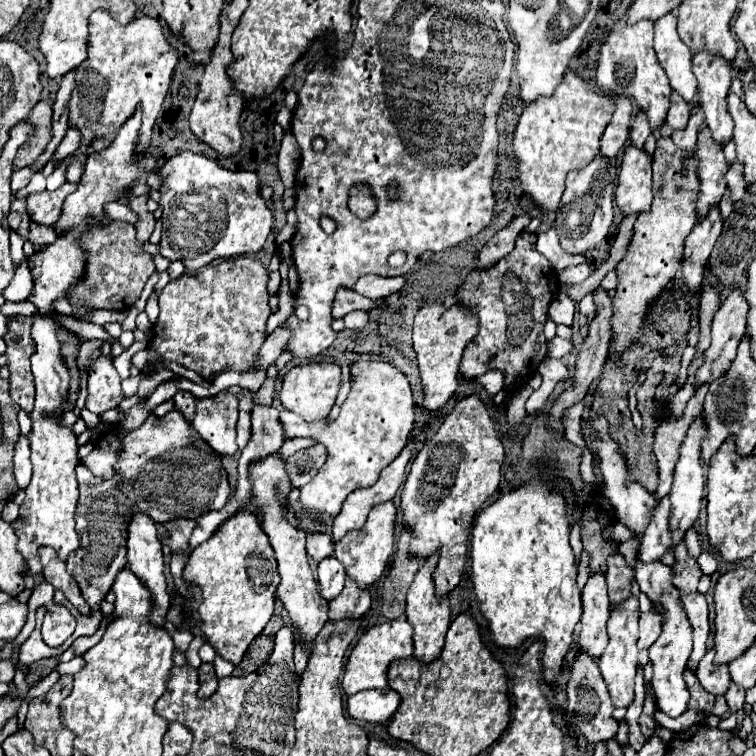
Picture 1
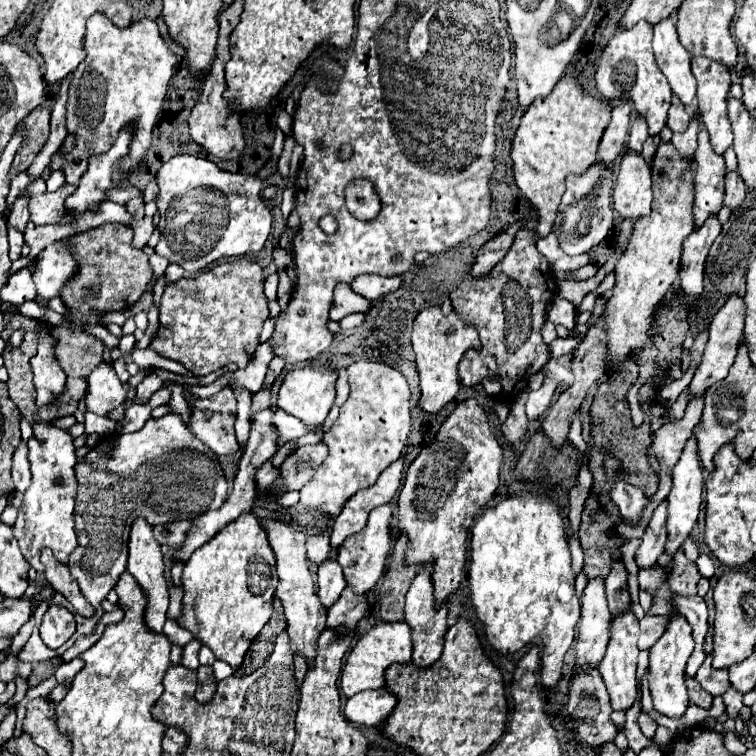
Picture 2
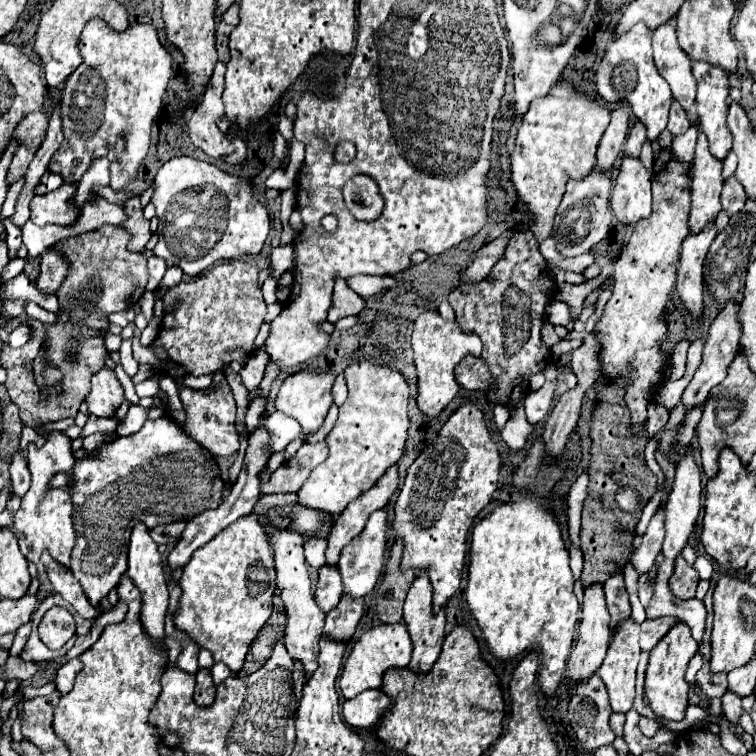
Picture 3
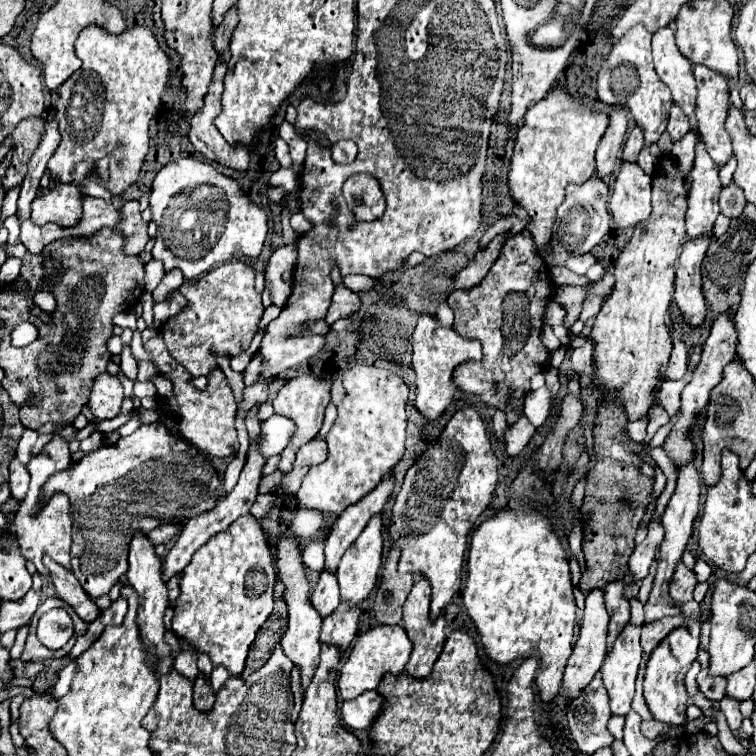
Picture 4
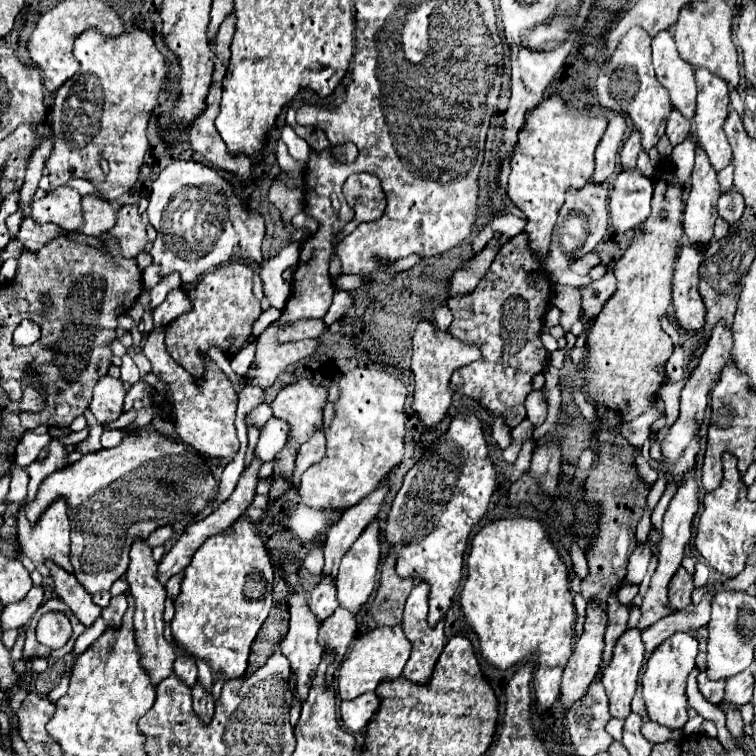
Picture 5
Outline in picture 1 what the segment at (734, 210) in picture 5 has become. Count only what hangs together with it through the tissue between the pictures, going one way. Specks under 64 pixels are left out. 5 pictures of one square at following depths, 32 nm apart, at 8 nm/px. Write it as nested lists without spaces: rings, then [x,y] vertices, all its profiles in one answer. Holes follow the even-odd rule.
[[[734,160],[728,174],[726,174],[726,180],[728,180],[728,188],[732,192],[732,200],[740,200],[744,196],[744,190],[746,190],[746,180],[744,180],[744,174],[740,172],[740,160]]]

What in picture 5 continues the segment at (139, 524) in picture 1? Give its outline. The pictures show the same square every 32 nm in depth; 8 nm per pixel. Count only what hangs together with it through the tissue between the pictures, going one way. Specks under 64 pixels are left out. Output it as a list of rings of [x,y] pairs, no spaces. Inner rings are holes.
[[[136,540],[130,550],[130,568],[126,572],[126,580],[132,588],[132,594],[136,598],[136,614],[134,614],[134,626],[136,626],[136,642],[142,654],[142,666],[152,676],[152,682],[158,684],[162,678],[172,674],[172,664],[176,658],[176,650],[172,644],[164,640],[164,602],[166,602],[166,588],[158,580],[158,562],[152,558],[152,548],[146,540]]]

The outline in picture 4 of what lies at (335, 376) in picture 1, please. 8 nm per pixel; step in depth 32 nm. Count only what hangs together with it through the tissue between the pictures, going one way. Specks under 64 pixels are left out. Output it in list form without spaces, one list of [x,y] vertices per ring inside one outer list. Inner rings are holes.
[[[302,374],[302,376],[296,376],[296,378],[288,380],[288,382],[282,386],[282,390],[278,392],[276,400],[272,402],[274,412],[292,418],[292,420],[296,422],[296,426],[298,426],[296,436],[290,440],[290,444],[288,444],[288,446],[282,450],[282,454],[280,454],[282,460],[280,460],[280,464],[278,464],[278,470],[284,470],[284,472],[290,470],[298,448],[300,448],[302,444],[306,444],[308,440],[312,440],[312,438],[318,434],[318,430],[320,430],[320,426],[322,426],[322,420],[324,420],[324,410],[326,410],[326,406],[330,404],[330,386],[332,386],[332,380],[330,380],[330,378],[318,378],[318,376],[312,376],[312,374]]]

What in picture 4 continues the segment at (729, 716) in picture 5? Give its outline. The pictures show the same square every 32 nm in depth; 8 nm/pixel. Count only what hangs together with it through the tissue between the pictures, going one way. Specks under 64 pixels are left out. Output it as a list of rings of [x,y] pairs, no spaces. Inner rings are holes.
[[[724,696],[724,700],[720,700],[720,710],[724,712],[726,720],[728,720],[728,726],[732,728],[732,732],[736,732],[740,728],[740,722],[742,722],[742,714],[740,714],[740,702],[738,700],[728,700]]]

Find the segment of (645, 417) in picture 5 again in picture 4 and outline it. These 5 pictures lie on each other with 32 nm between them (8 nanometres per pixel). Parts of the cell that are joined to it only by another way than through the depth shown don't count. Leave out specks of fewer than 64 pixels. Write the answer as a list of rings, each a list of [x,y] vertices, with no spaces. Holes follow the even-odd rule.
[[[642,418],[642,420],[636,420],[636,422],[630,422],[626,432],[630,434],[630,438],[634,442],[644,442],[646,438],[646,424],[648,424],[648,418]]]

